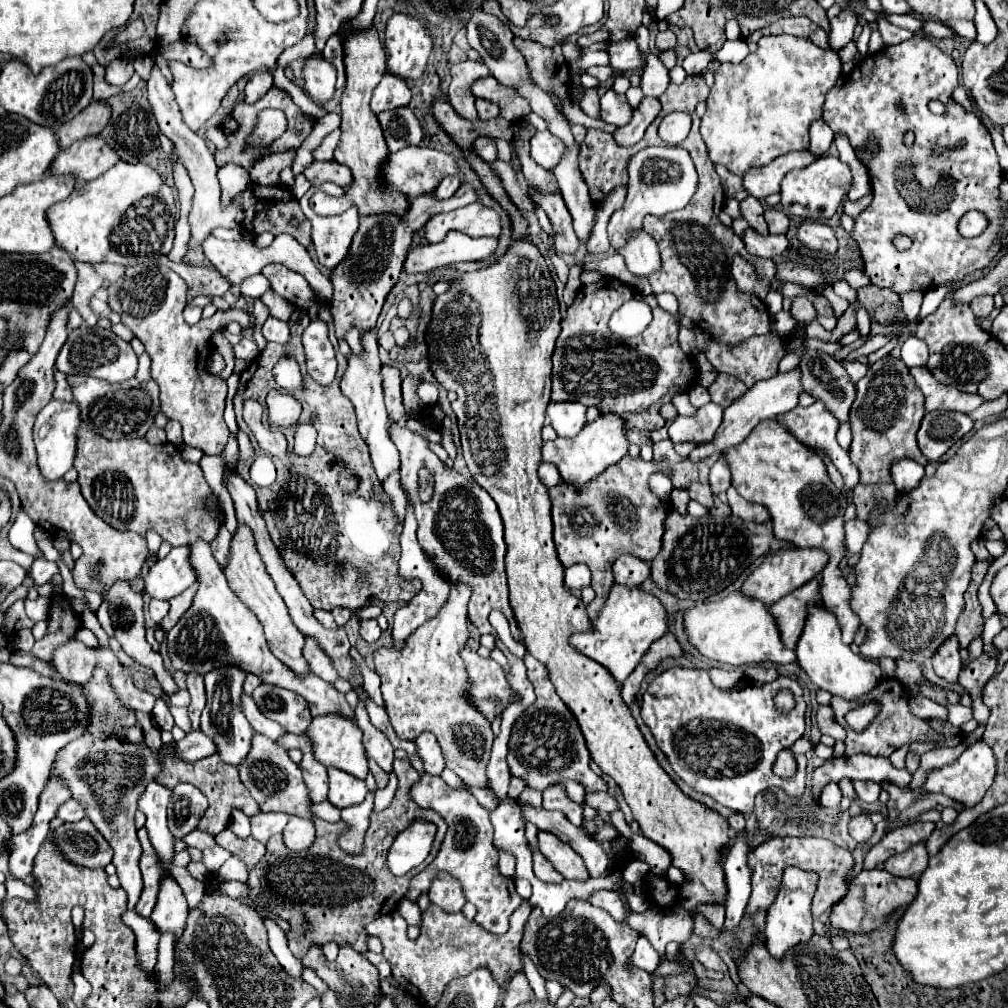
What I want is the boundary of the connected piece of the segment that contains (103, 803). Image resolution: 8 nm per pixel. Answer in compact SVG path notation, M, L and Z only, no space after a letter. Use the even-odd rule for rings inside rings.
M83 735L57 753L53 767L65 775L65 783L69 783L73 799L85 807L85 815L115 851L113 865L117 869L121 887L129 895L127 907L135 909L143 889L139 871L141 845L135 835L135 813L139 809L137 799L141 797L141 791L145 791L145 783L151 783L161 773L161 751L151 751L143 743L133 743L121 735L107 735L105 739L97 741L93 735Z

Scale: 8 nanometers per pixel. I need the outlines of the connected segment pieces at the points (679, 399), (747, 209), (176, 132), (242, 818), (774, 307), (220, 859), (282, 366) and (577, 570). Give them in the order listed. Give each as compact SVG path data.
M687 393L677 395L677 397L673 399L673 405L677 407L679 415L695 415L695 413L697 413L697 409L689 403L689 395L687 395Z
M747 197L741 201L741 213L743 213L743 219L759 233L767 233L767 223L763 219L763 203L759 199L753 199L753 197Z
M153 63L153 69L151 69L151 77L147 81L147 93L149 93L149 103L153 107L153 115L159 123L159 129L163 135L167 135L173 143L175 143L175 149L177 149L177 157L181 159L181 163L185 165L191 181L193 181L193 187L195 187L195 195L193 195L193 205L191 205L191 211L189 211L189 225L191 225L191 239L187 243L189 249L197 249L201 247L201 243L211 235L213 229L217 227L239 227L241 225L241 219L243 219L243 209L239 203L231 201L227 207L223 207L221 203L221 193L219 193L219 181L217 181L217 165L215 165L215 159L211 155L211 151L207 149L207 143L203 141L203 137L199 137L195 131L191 131L183 119L181 119L181 111L179 111L179 105L175 103L173 99L173 91L167 83L167 79L163 77L161 69L157 63Z
M233 809L233 813L231 813L231 821L229 821L229 829L235 831L239 837L249 837L249 835L251 835L249 817L247 817L243 811Z
M769 291L769 295L765 297L765 305L767 305L767 311L773 315L781 309L781 301L783 301L783 295L781 291Z
M194 829L182 839L188 846L199 847L203 854L203 863L211 873L216 872L231 854L217 844L214 836L207 832Z
M283 357L275 369L273 369L273 375L275 375L275 381L281 389L285 391L295 391L295 389L301 389L303 387L303 379L301 379L301 373L299 373L299 365L293 357Z
M573 565L565 569L565 587L581 589L591 583L591 573L587 565Z

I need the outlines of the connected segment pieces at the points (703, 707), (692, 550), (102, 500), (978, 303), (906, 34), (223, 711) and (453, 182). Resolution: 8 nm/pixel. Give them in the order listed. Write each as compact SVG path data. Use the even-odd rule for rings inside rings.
M671 667L649 683L649 689L643 693L641 717L685 783L725 807L751 813L755 795L769 787L781 787L789 797L803 795L807 779L805 755L799 755L799 769L793 779L775 777L771 767L777 753L803 735L805 707L801 685L785 675L779 675L771 683L757 683L743 677L737 685L719 689L711 683L707 671ZM779 689L791 689L795 693L797 705L793 711L779 713L775 709L773 697Z
M669 513L665 519L663 547L651 563L655 583L679 599L703 601L729 587L755 559L779 549L771 521L755 525L737 517L691 517ZM687 557L697 557L695 561Z
M81 429L77 439L75 469L79 473L77 481L81 485L81 495L85 497L89 507L115 529L131 529L141 535L147 529L153 529L163 535L163 539L173 547L189 545L193 539L205 539L207 543L211 543L217 535L217 505L213 499L213 491L203 479L203 471L197 463L183 461L179 449L171 443L149 445L145 439L107 441L93 431Z
M981 295L981 297L975 297L971 301L971 311L977 315L977 317L987 317L993 309L993 297L991 295Z
M881 15L881 17L877 19L877 31L881 31L881 39L885 39L885 47L887 47L887 45L897 45L897 43L907 41L907 39L913 37L911 31L901 29L901 27L889 23L885 15Z
M219 667L205 675L205 689L207 689L207 705L201 715L201 731L213 739L217 747L217 755L225 759L225 763L233 763L233 767L239 767L239 763L245 761L245 755L249 755L251 739L253 739L253 727L249 727L245 715L241 713L241 685L245 681L245 673L237 667Z
M443 179L441 185L433 191L433 197L449 199L457 189L459 189L459 179Z

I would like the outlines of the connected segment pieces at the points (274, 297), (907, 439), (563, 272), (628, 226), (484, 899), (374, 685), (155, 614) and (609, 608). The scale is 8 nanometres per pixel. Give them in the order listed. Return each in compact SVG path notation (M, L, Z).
M271 289L261 295L261 301L263 301L263 305L267 305L269 315L277 317L277 319L287 321L289 315L293 313L293 305L289 305L283 297L279 297L279 295L277 295L275 291L271 291Z
M885 355L875 361L867 375L857 383L857 399L851 407L851 461L859 469L861 483L889 483L889 467L895 459L909 457L921 465L927 465L921 455L915 433L925 415L925 397L917 391L909 367L893 355Z
M549 235L549 259L553 261L553 267L555 267L555 271L557 271L557 275L559 275L559 279L561 279L561 283L567 283L567 277L569 277L569 267L557 257L557 255L553 255L553 237Z
M645 147L635 153L629 163L629 191L621 209L617 209L607 225L609 241L615 251L619 251L629 235L637 235L641 221L647 213L669 213L683 209L699 187L699 177L689 157L689 151L683 147Z
M423 775L421 781L413 785L411 797L419 807L435 809L447 821L449 829L433 863L429 863L419 875L411 879L407 899L417 903L419 895L429 891L429 885L439 875L439 871L447 871L449 875L459 879L465 891L465 899L477 907L475 921L489 933L503 935L509 929L509 917L519 907L521 897L515 897L511 893L503 875L499 873L499 867L497 867L499 855L497 855L497 849L493 847L493 825L489 821L489 813L475 801L471 793L451 789L441 777L435 777L435 775Z
M351 647L351 657L357 661L357 665L359 665L359 669L361 669L363 687L365 687L367 695L369 695L377 705L383 707L385 703L383 703L383 697L381 697L381 691L379 691L379 675L367 667L365 657L361 657L361 653L359 653L355 647Z
M151 599L151 605L149 605L149 613L153 617L153 621L159 625L161 619L169 613L169 601L159 601L159 599Z
M613 585L607 603L593 623L593 631L571 635L571 645L583 655L607 667L617 683L623 683L623 679L639 665L641 657L649 651L651 643L669 633L669 629L671 627L667 611L655 595L647 593L643 587Z

